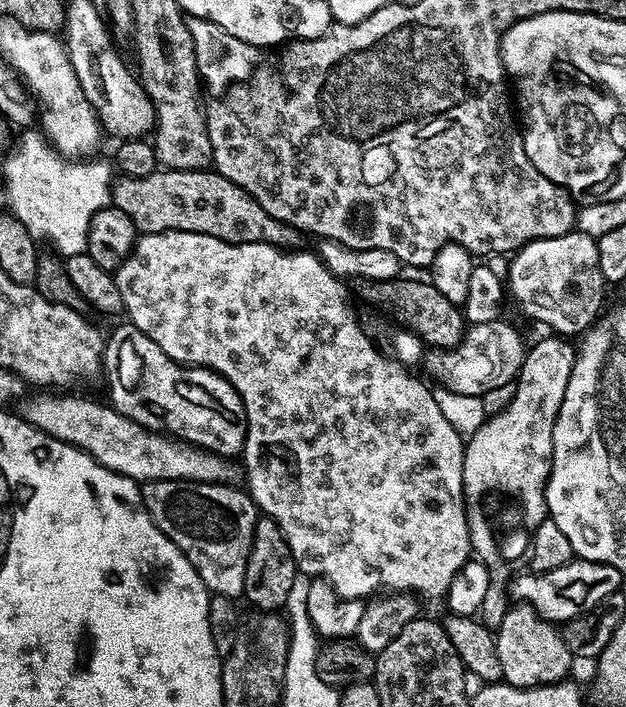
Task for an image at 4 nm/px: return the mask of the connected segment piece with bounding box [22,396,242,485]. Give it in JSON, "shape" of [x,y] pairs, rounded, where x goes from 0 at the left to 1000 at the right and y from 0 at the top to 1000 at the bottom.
{"shape":[[[73,563],[51,566],[35,581],[37,593],[64,611],[85,617],[149,645],[157,655],[219,682],[240,679],[307,679],[312,685],[375,686],[387,673],[369,649],[343,645],[323,634],[283,625],[228,605],[225,600],[201,593],[182,577],[150,571],[144,566],[112,563]]]}

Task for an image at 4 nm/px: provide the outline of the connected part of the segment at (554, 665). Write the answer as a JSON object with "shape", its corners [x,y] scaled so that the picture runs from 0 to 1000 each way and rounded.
{"shape":[[[819,853],[802,883],[789,894],[796,936],[802,942],[804,966],[823,973],[859,973],[867,967],[893,967],[909,955],[917,929],[904,914],[896,890],[887,881],[864,877],[845,854]]]}

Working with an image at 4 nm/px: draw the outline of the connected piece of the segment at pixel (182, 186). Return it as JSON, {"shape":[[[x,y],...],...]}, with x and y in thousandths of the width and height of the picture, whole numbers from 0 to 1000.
{"shape":[[[251,240],[233,252],[187,253],[179,263],[177,293],[195,297],[201,308],[214,314],[219,330],[238,328],[305,328],[307,331],[335,331],[342,337],[355,337],[369,345],[435,345],[441,351],[466,354],[482,339],[481,330],[460,317],[439,311],[391,266],[382,266],[374,257],[351,248],[343,240]]]}

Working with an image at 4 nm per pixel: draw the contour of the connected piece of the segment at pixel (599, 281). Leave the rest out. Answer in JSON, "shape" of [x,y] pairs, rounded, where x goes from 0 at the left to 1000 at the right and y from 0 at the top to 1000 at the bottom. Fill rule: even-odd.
{"shape":[[[919,325],[906,328],[903,334],[847,339],[835,351],[816,364],[818,375],[808,385],[808,407],[824,423],[824,430],[850,453],[871,458],[883,471],[896,477],[914,478],[919,470],[931,472],[954,457],[960,446],[958,434],[965,430],[965,407],[968,399],[958,388],[955,376],[955,354],[952,339]]]}

